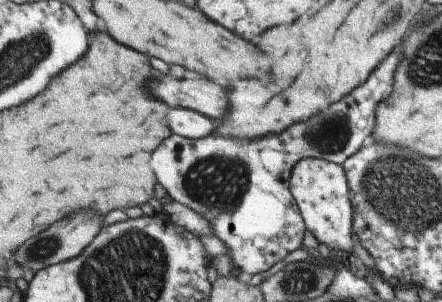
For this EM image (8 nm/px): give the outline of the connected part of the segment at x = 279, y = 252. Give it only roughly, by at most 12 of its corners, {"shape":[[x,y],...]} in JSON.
{"shape":[[400,50],[282,136],[170,136],[150,158],[238,278],[300,249],[305,158],[370,140]]}

